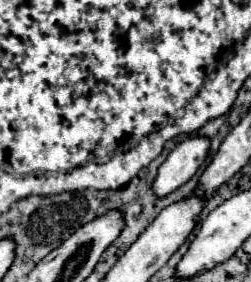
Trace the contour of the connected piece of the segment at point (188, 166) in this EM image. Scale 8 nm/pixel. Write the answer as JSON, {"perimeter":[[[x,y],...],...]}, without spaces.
{"perimeter":[[[187,138],[175,146],[167,160],[159,166],[159,172],[151,184],[151,190],[157,198],[169,196],[181,184],[185,184],[197,168],[203,164],[209,152],[209,138]]]}

